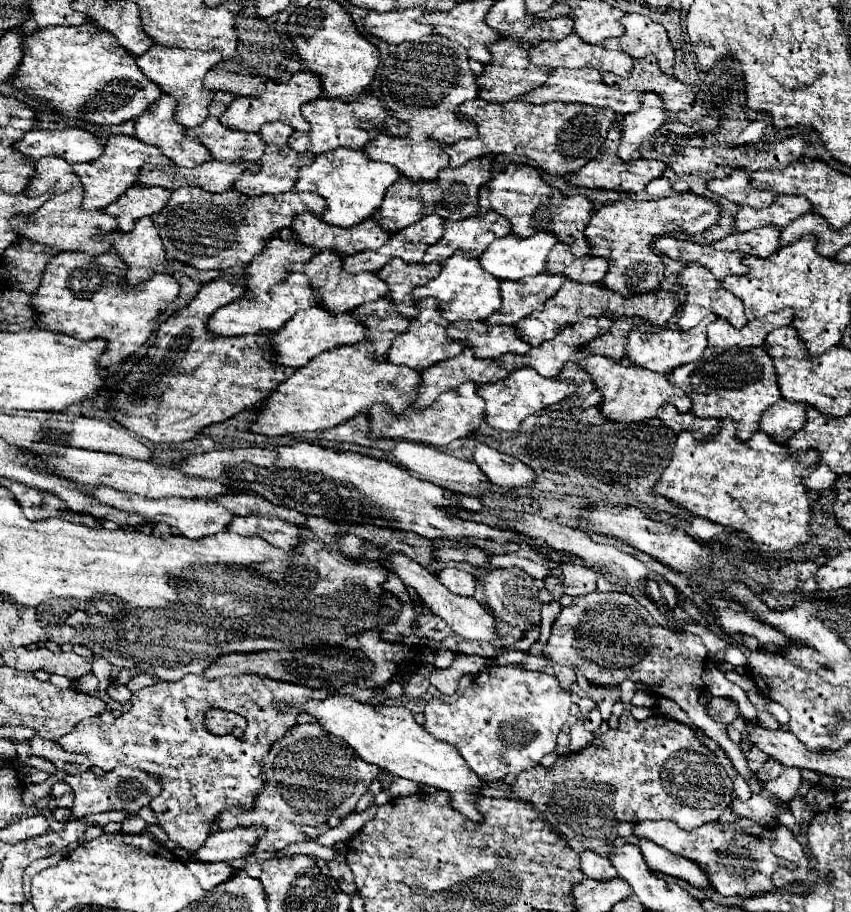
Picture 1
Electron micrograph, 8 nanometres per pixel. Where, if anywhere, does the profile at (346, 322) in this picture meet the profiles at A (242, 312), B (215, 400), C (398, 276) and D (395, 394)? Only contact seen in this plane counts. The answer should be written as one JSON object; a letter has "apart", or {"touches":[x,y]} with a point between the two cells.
{"A":{"touches":[296,313]},"B":{"touches":[273,351]},"C":"apart","D":{"touches":[330,349]}}

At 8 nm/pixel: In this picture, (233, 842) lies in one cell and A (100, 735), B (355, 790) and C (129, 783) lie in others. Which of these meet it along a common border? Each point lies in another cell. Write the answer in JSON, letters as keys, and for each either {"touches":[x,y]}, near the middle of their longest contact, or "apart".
{"A":{"touches":[203,843]},"B":{"touches":[245,826]},"C":"apart"}

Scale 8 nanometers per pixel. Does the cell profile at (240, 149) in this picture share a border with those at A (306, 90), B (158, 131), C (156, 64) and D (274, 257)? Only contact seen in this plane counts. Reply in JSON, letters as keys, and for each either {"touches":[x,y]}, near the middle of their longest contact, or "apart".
{"A":{"touches":[233,127]},"B":{"touches":[200,142]},"C":{"touches":[207,114]},"D":"apart"}

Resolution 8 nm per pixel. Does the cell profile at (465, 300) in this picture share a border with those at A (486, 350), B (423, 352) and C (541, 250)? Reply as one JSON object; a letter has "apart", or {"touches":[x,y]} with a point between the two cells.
{"A":{"touches":[467,321]},"B":{"touches":[438,305]},"C":{"touches":[486,270]}}

